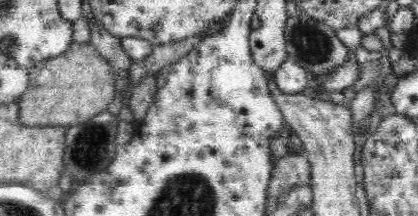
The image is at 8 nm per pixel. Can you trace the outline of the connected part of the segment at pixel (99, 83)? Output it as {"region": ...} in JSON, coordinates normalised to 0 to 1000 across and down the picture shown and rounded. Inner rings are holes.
{"region":[[[175,190],[158,241],[89,287],[69,333],[77,426],[57,426],[48,454],[48,565],[57,583],[115,583],[115,574],[163,574],[182,583],[201,556],[256,509],[273,454],[273,361],[278,333],[263,282],[249,269],[213,194]],[[91,407],[100,426],[86,426]],[[110,500],[110,509],[96,509]],[[129,500],[129,509],[115,509]]]}

